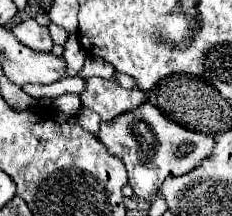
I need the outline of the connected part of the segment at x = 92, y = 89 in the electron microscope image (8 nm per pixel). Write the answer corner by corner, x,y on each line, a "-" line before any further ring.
91,77
87,79
87,89
81,93
83,107
101,115
103,121
113,119
125,111
137,109
147,101
147,95
137,89
123,89
117,81

